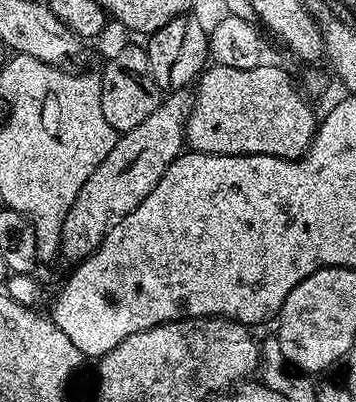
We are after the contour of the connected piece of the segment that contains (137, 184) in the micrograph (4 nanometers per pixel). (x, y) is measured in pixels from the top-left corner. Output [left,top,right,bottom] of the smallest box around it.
[59,90,192,260]

